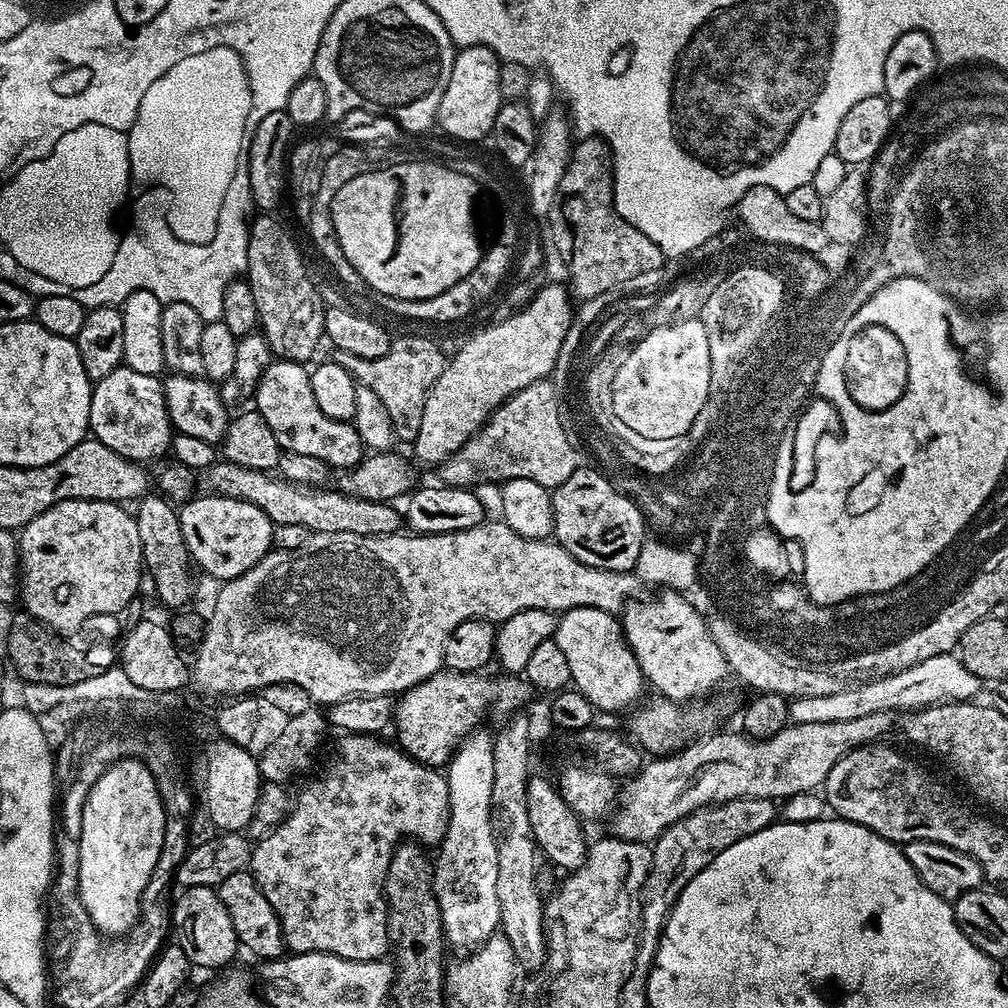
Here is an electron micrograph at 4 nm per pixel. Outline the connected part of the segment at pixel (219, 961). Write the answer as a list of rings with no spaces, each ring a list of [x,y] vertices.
[[[215,887],[190,888],[179,893],[178,899],[171,905],[171,935],[174,942],[186,954],[189,965],[200,968],[220,968],[232,960],[232,955],[238,952],[238,941],[234,934],[234,922],[230,922],[230,914],[226,914],[226,906],[222,906],[220,893]]]

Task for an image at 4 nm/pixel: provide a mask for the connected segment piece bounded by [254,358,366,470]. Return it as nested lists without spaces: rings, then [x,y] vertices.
[[[273,359],[256,386],[255,400],[255,411],[266,420],[281,449],[320,458],[333,469],[344,468],[340,470],[351,470],[364,459],[366,447],[354,424],[346,420],[331,420],[318,410],[314,390],[310,390],[310,372],[303,363]]]

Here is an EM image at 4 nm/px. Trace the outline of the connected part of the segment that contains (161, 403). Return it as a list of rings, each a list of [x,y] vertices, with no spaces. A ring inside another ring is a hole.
[[[121,366],[106,374],[106,378],[95,381],[90,398],[88,426],[95,439],[128,460],[159,461],[171,449],[174,439],[161,377],[138,374],[138,370]]]

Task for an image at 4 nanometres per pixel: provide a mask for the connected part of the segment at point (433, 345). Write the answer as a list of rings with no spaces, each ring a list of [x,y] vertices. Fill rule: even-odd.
[[[396,336],[392,341],[390,350],[382,358],[358,358],[351,357],[347,361],[346,367],[355,378],[357,385],[370,387],[378,398],[386,406],[387,413],[390,414],[390,420],[393,422],[393,430],[397,441],[408,440],[415,441],[418,434],[418,426],[422,426],[422,406],[426,406],[426,398],[438,382],[446,363],[446,357],[440,352],[439,346],[435,339],[427,340],[424,336]]]

